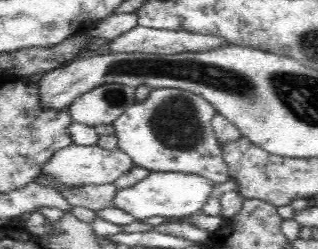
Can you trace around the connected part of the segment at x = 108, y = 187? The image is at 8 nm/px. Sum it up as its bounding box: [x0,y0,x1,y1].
[34,173,119,211]

